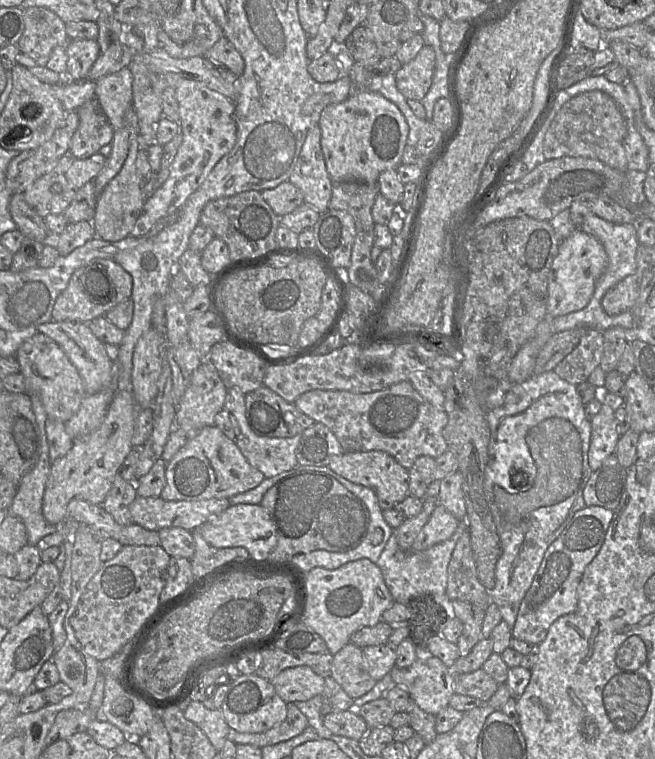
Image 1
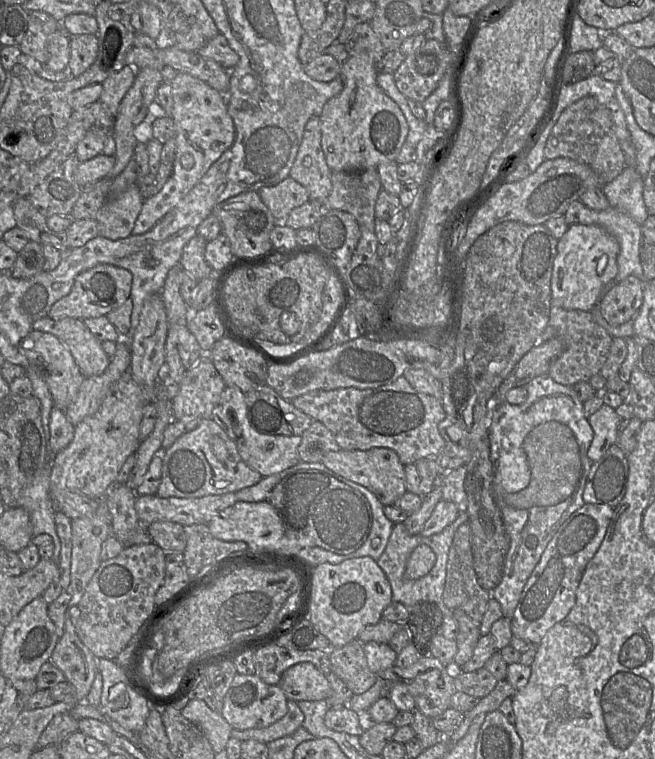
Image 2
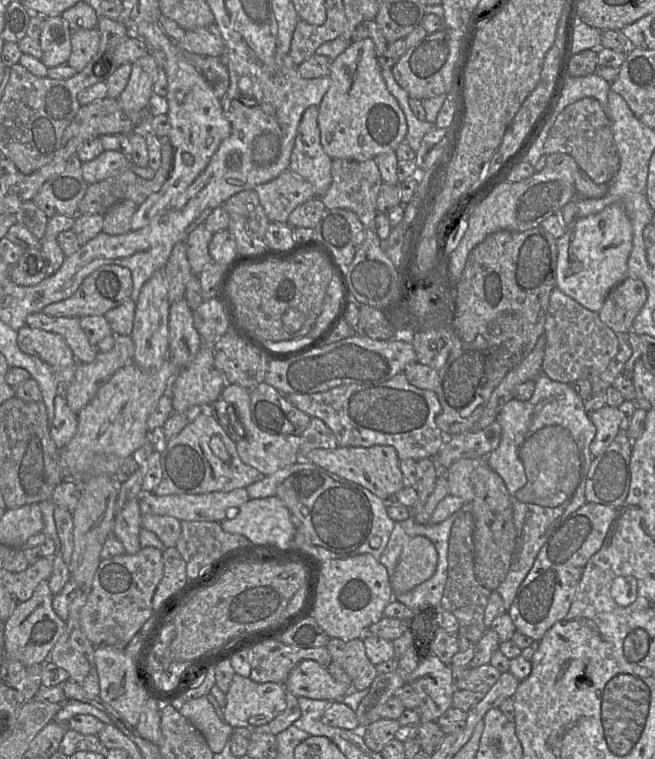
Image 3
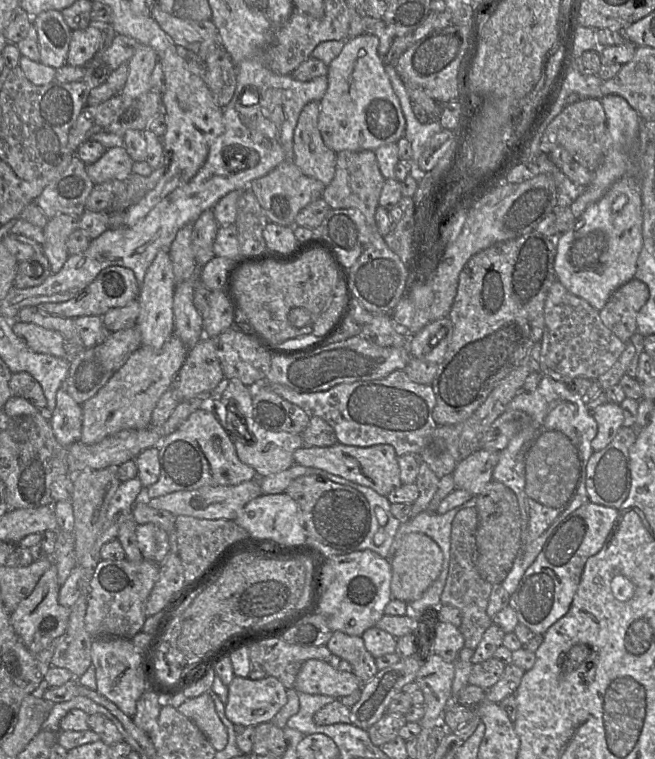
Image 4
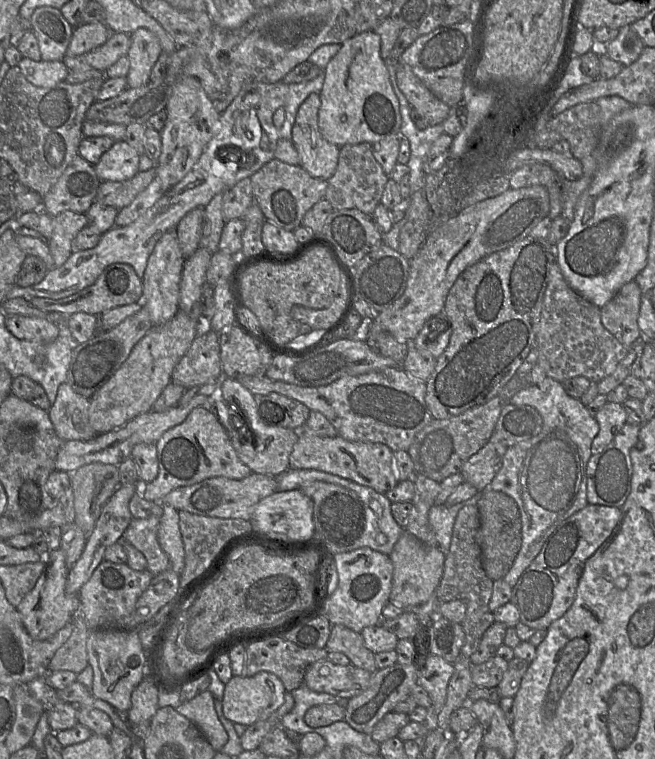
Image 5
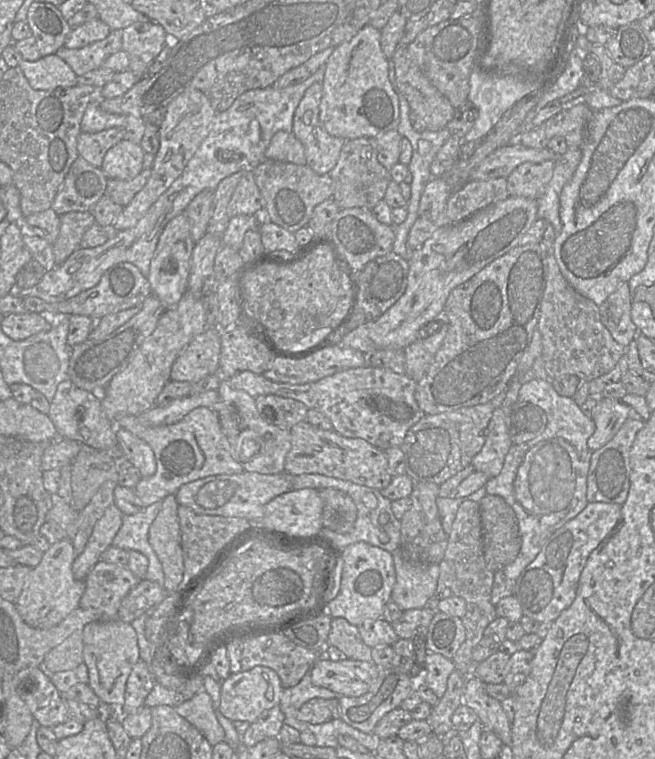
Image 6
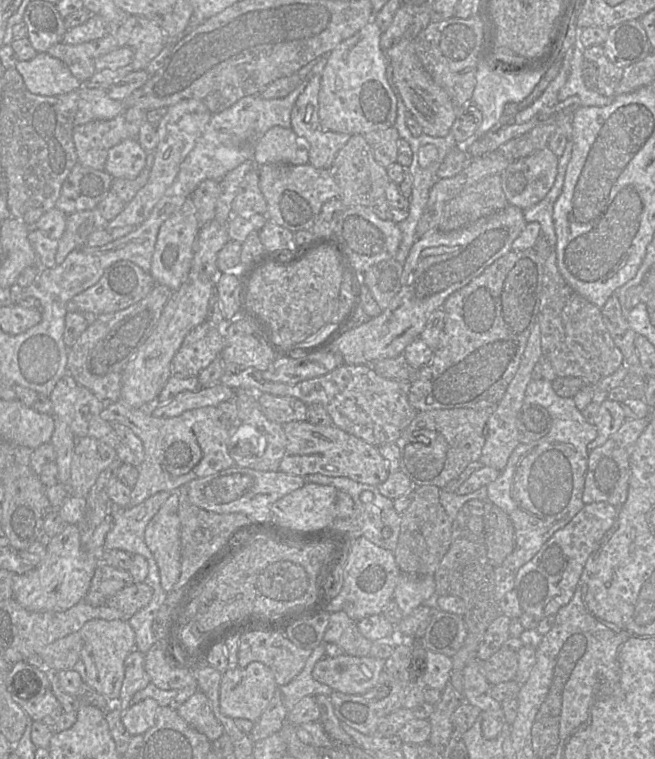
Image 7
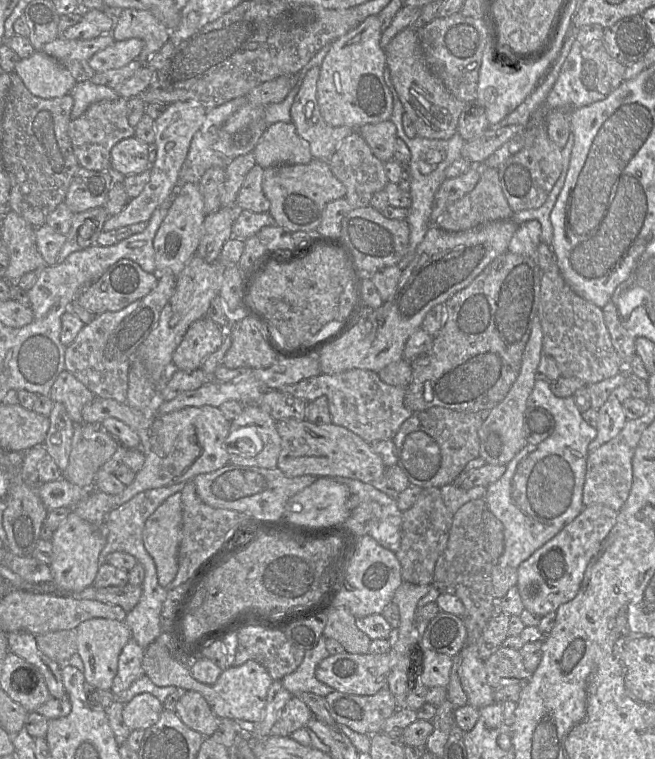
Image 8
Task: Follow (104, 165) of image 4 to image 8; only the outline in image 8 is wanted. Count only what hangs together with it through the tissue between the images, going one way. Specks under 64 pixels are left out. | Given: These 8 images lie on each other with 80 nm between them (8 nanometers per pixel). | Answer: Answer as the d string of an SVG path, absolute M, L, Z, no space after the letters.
M129 137L112 147L111 169L117 177L137 175L150 169L148 153L150 146L138 138Z

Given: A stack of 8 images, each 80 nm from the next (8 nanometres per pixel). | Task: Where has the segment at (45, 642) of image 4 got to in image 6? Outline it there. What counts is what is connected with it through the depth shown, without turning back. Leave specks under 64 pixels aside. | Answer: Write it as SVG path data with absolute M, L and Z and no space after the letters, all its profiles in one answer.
M64 538L44 552L40 563L27 575L21 594L15 602L22 619L30 627L48 629L59 624L72 610L79 607L85 590L84 580L78 580L72 572L76 559L72 542Z

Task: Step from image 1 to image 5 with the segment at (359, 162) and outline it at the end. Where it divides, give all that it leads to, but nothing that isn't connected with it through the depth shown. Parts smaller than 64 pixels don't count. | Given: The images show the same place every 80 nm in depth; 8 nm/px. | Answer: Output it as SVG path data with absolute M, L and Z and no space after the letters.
M375 31L357 33L343 42L324 71L318 127L325 140L342 147L348 144L374 144L388 136L400 134L400 104L390 82L386 62L381 57L381 38Z

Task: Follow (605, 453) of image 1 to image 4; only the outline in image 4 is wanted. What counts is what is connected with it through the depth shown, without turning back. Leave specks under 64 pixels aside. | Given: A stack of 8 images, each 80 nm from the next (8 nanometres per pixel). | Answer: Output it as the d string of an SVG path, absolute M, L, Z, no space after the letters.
M606 403L598 406L593 417L598 425L598 431L591 442L592 450L597 452L605 448L623 426L624 415L619 404Z

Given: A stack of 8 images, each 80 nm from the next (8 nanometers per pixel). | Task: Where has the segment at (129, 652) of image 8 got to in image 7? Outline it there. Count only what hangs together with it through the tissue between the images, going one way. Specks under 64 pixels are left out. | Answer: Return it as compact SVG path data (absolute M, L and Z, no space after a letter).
M134 649L125 659L125 674L120 690L120 696L113 700L109 710L125 711L131 705L134 694L144 689L150 682L150 677L144 668L145 654Z

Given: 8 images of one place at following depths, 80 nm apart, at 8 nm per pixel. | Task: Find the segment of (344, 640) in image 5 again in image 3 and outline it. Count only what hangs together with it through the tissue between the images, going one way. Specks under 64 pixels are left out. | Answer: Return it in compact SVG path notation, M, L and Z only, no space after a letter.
M330 638L327 646L332 662L339 665L350 677L352 690L369 689L378 675L375 665L368 659L362 638L343 641Z

